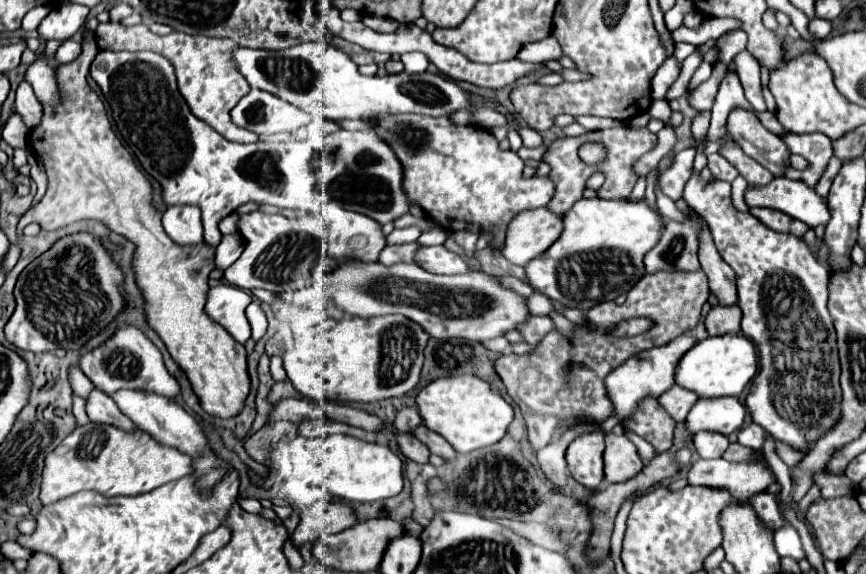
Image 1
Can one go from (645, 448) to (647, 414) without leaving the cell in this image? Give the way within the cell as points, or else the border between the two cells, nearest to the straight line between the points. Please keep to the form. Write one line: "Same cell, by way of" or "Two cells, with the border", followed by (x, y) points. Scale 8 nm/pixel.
Two cells, with the border (625, 429), (633, 431), (641, 436), (641, 438), (644, 438), (653, 446), (656, 453)

